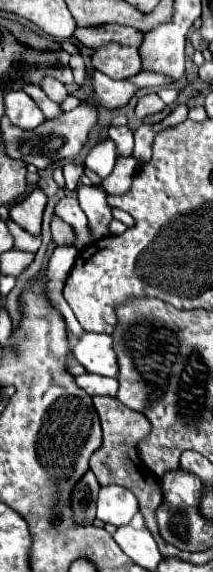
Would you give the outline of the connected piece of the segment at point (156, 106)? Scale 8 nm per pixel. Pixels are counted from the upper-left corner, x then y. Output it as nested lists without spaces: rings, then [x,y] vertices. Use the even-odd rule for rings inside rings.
[[[148,94],[148,96],[142,96],[142,98],[138,100],[134,114],[136,114],[138,120],[142,120],[142,118],[146,118],[146,116],[152,116],[152,114],[162,112],[164,108],[166,108],[166,104],[162,104],[162,100],[160,100],[158,94]]]

